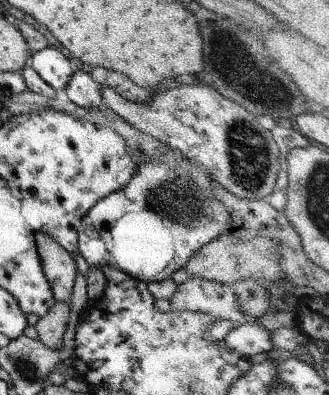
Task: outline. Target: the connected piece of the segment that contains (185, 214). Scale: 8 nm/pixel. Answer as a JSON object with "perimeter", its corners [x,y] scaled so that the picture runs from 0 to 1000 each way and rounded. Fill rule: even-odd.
{"perimeter":[[[502,390],[413,418],[380,471],[298,506],[252,544],[234,575],[237,638],[271,673],[307,686],[313,671],[337,671],[438,716],[514,706],[523,689],[562,678],[596,633],[660,603],[690,562],[684,524],[644,494],[650,466],[626,453],[620,420],[587,418],[544,390],[520,408],[514,390]]]}

